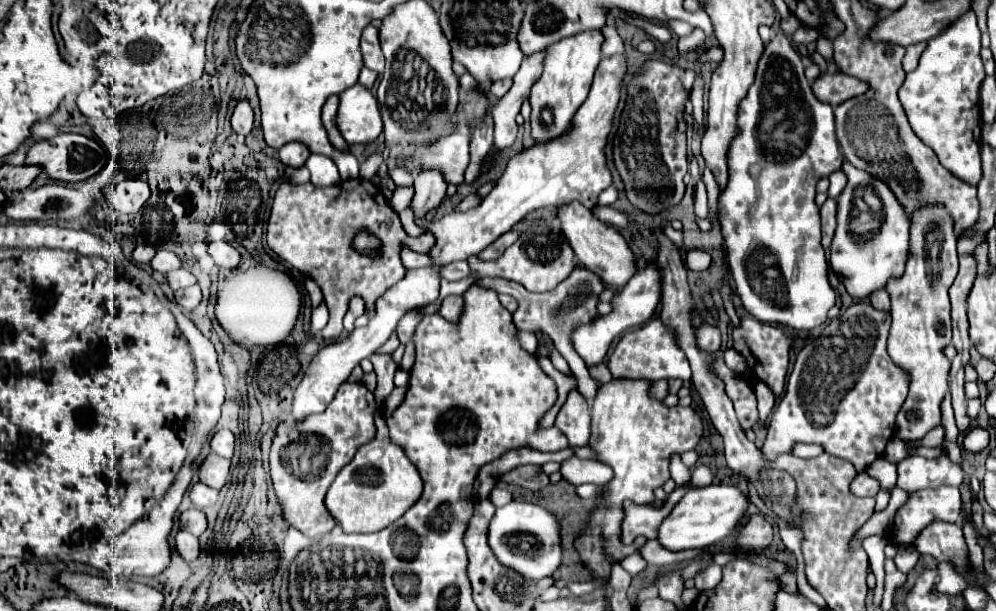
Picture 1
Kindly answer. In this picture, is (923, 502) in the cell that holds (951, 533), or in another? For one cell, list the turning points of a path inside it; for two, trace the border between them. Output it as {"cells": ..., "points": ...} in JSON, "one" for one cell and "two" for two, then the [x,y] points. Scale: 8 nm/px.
{"cells":"two","points":[[914,546],[914,543],[917,541],[918,535],[923,530],[925,530],[927,526],[933,524],[933,522],[960,522]]}

